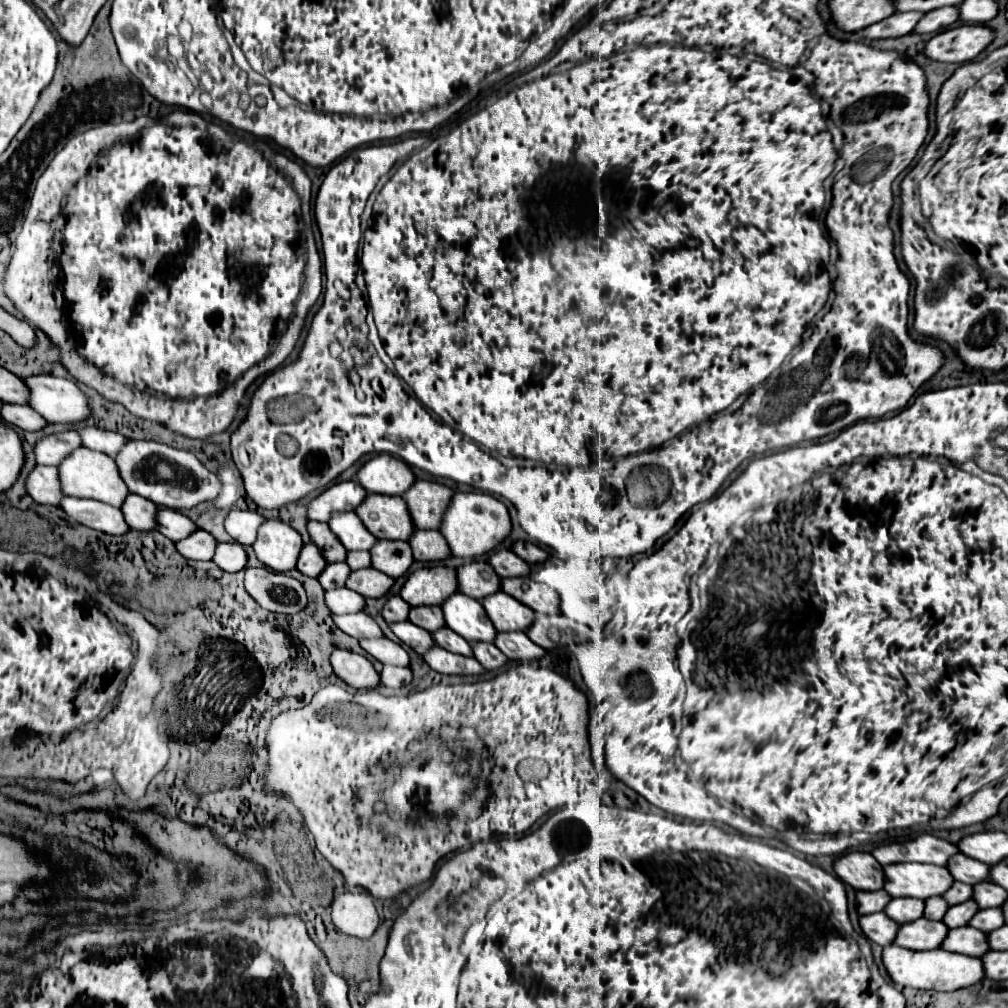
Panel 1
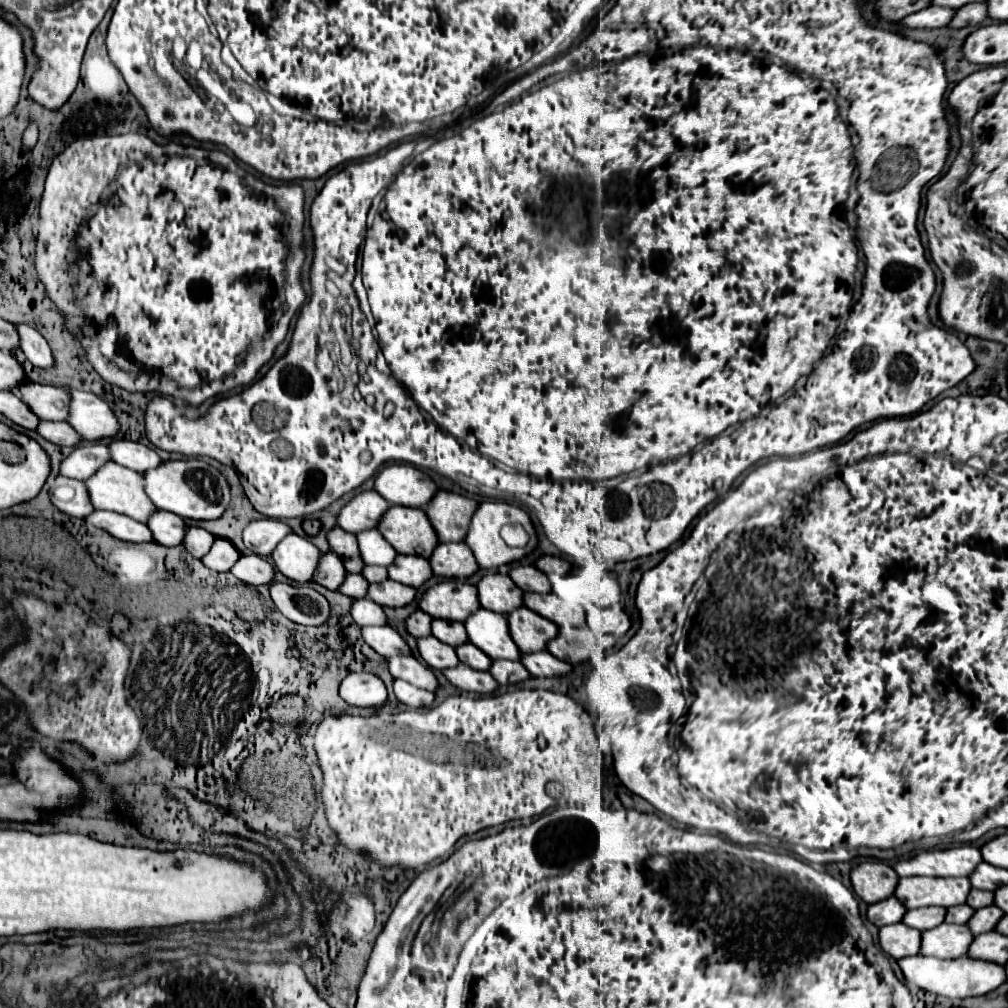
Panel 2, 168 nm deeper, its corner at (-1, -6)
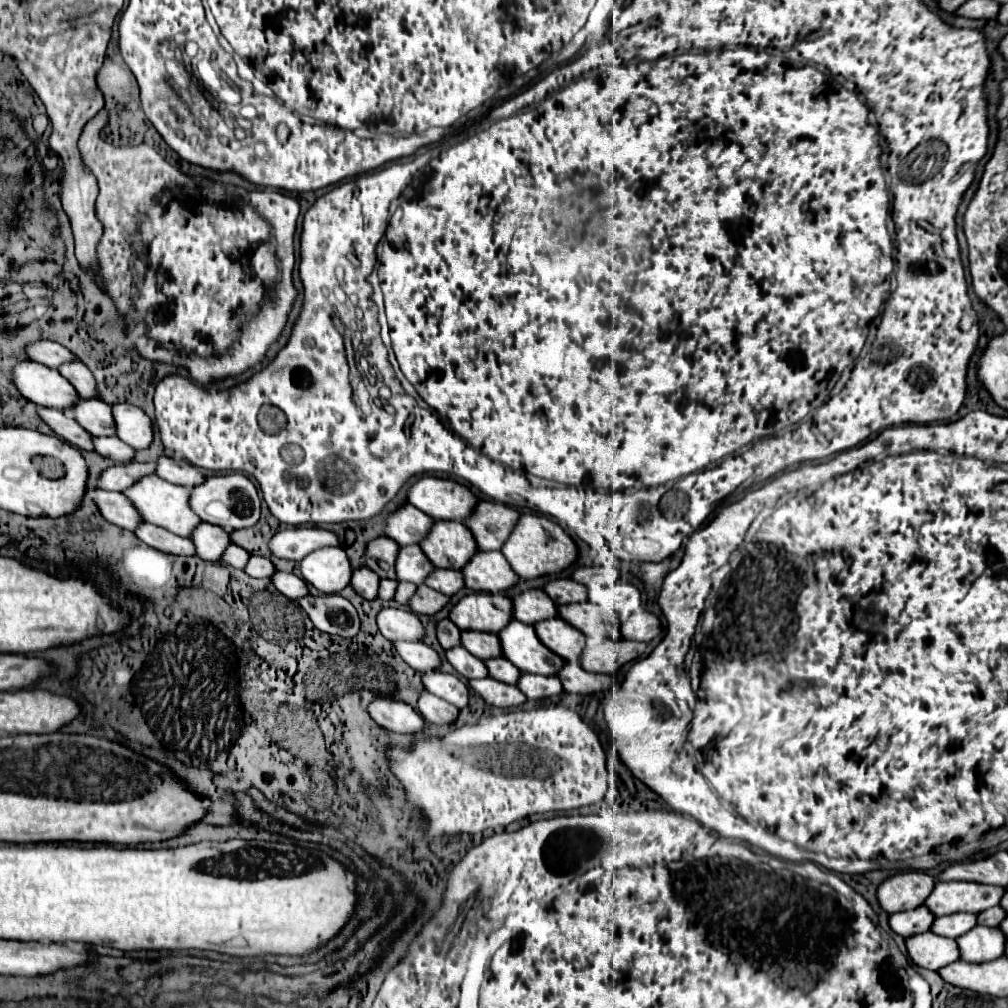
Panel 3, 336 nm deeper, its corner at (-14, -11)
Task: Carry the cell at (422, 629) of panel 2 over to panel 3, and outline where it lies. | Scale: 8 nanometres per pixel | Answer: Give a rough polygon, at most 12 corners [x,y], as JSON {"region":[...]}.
{"region":[[443,619],[437,623],[437,639],[443,649],[459,643],[459,629]]}

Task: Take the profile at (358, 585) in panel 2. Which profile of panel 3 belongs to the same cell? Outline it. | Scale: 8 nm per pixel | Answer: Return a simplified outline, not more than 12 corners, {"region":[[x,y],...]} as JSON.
{"region":[[379,581],[379,599],[393,599],[397,581]]}

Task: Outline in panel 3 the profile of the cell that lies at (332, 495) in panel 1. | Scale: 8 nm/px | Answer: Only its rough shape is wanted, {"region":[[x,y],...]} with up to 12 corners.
{"region":[[413,505],[385,517],[385,537],[419,543],[433,519]]}

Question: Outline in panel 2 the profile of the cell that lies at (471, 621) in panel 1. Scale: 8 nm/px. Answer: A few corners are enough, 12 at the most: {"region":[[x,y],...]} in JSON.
{"region":[[476,610],[468,638],[492,660],[520,660],[504,614]]}

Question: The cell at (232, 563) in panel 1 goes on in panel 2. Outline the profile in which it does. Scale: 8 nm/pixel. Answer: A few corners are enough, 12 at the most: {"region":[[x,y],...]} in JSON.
{"region":[[242,556],[236,578],[252,586],[268,586],[276,568],[262,556]]}

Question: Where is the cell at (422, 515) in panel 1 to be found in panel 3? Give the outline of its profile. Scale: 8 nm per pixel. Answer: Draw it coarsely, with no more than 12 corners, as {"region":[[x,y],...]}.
{"region":[[479,501],[465,527],[477,549],[501,549],[519,511]]}

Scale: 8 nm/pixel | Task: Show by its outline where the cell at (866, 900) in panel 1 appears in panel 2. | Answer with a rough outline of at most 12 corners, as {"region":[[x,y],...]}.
{"region":[[896,896],[868,906],[878,928],[900,922],[906,906]]}

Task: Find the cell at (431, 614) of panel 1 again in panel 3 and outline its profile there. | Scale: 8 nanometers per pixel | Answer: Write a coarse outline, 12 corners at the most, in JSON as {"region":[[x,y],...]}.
{"region":[[461,631],[461,645],[479,659],[501,655],[495,633]]}

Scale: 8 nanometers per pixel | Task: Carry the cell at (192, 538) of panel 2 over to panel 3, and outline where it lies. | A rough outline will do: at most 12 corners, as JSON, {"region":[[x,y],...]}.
{"region":[[229,545],[223,563],[241,569],[249,553],[237,545]]}

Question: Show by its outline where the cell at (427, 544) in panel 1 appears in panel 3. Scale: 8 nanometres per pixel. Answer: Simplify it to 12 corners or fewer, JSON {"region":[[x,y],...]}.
{"region":[[477,551],[465,587],[487,593],[519,581],[501,551]]}

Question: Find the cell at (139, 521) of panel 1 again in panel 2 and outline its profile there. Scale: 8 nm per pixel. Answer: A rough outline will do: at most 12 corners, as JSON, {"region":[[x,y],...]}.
{"region":[[158,510],[148,526],[164,546],[184,542],[186,522],[178,514]]}

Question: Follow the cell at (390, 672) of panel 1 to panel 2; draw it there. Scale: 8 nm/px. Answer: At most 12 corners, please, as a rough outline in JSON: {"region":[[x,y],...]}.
{"region":[[394,682],[394,694],[414,710],[432,706],[432,692]]}

